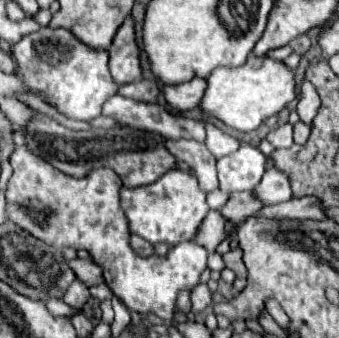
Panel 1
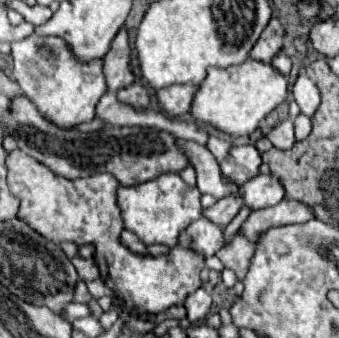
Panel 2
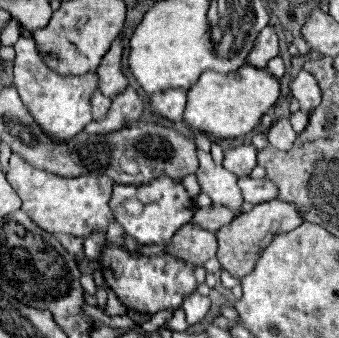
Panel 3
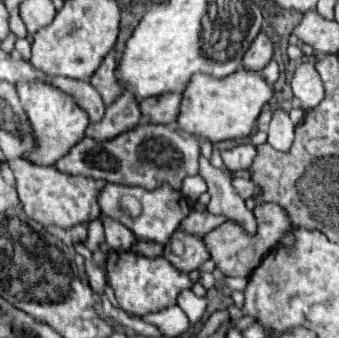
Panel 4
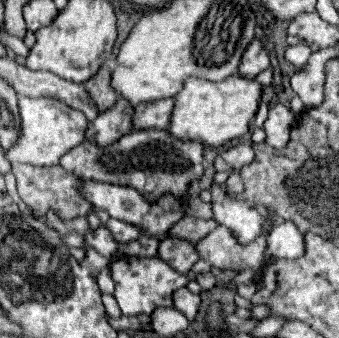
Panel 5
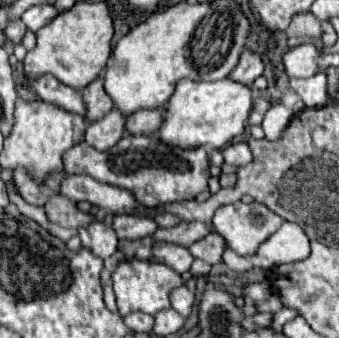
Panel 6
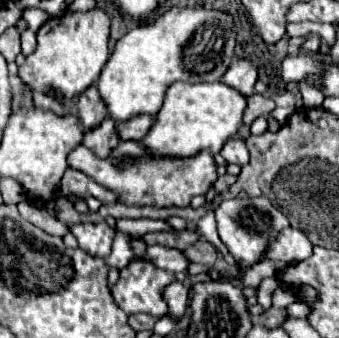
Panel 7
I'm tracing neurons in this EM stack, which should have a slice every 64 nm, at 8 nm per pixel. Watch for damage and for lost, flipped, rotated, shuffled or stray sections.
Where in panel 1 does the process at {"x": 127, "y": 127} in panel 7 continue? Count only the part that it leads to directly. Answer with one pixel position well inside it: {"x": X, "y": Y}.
{"x": 186, "y": 96}

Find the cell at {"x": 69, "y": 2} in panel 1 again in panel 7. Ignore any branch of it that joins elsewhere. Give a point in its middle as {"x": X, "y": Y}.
{"x": 72, "y": 48}

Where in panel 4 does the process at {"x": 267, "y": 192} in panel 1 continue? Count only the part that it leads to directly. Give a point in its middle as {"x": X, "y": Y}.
{"x": 246, "y": 189}

